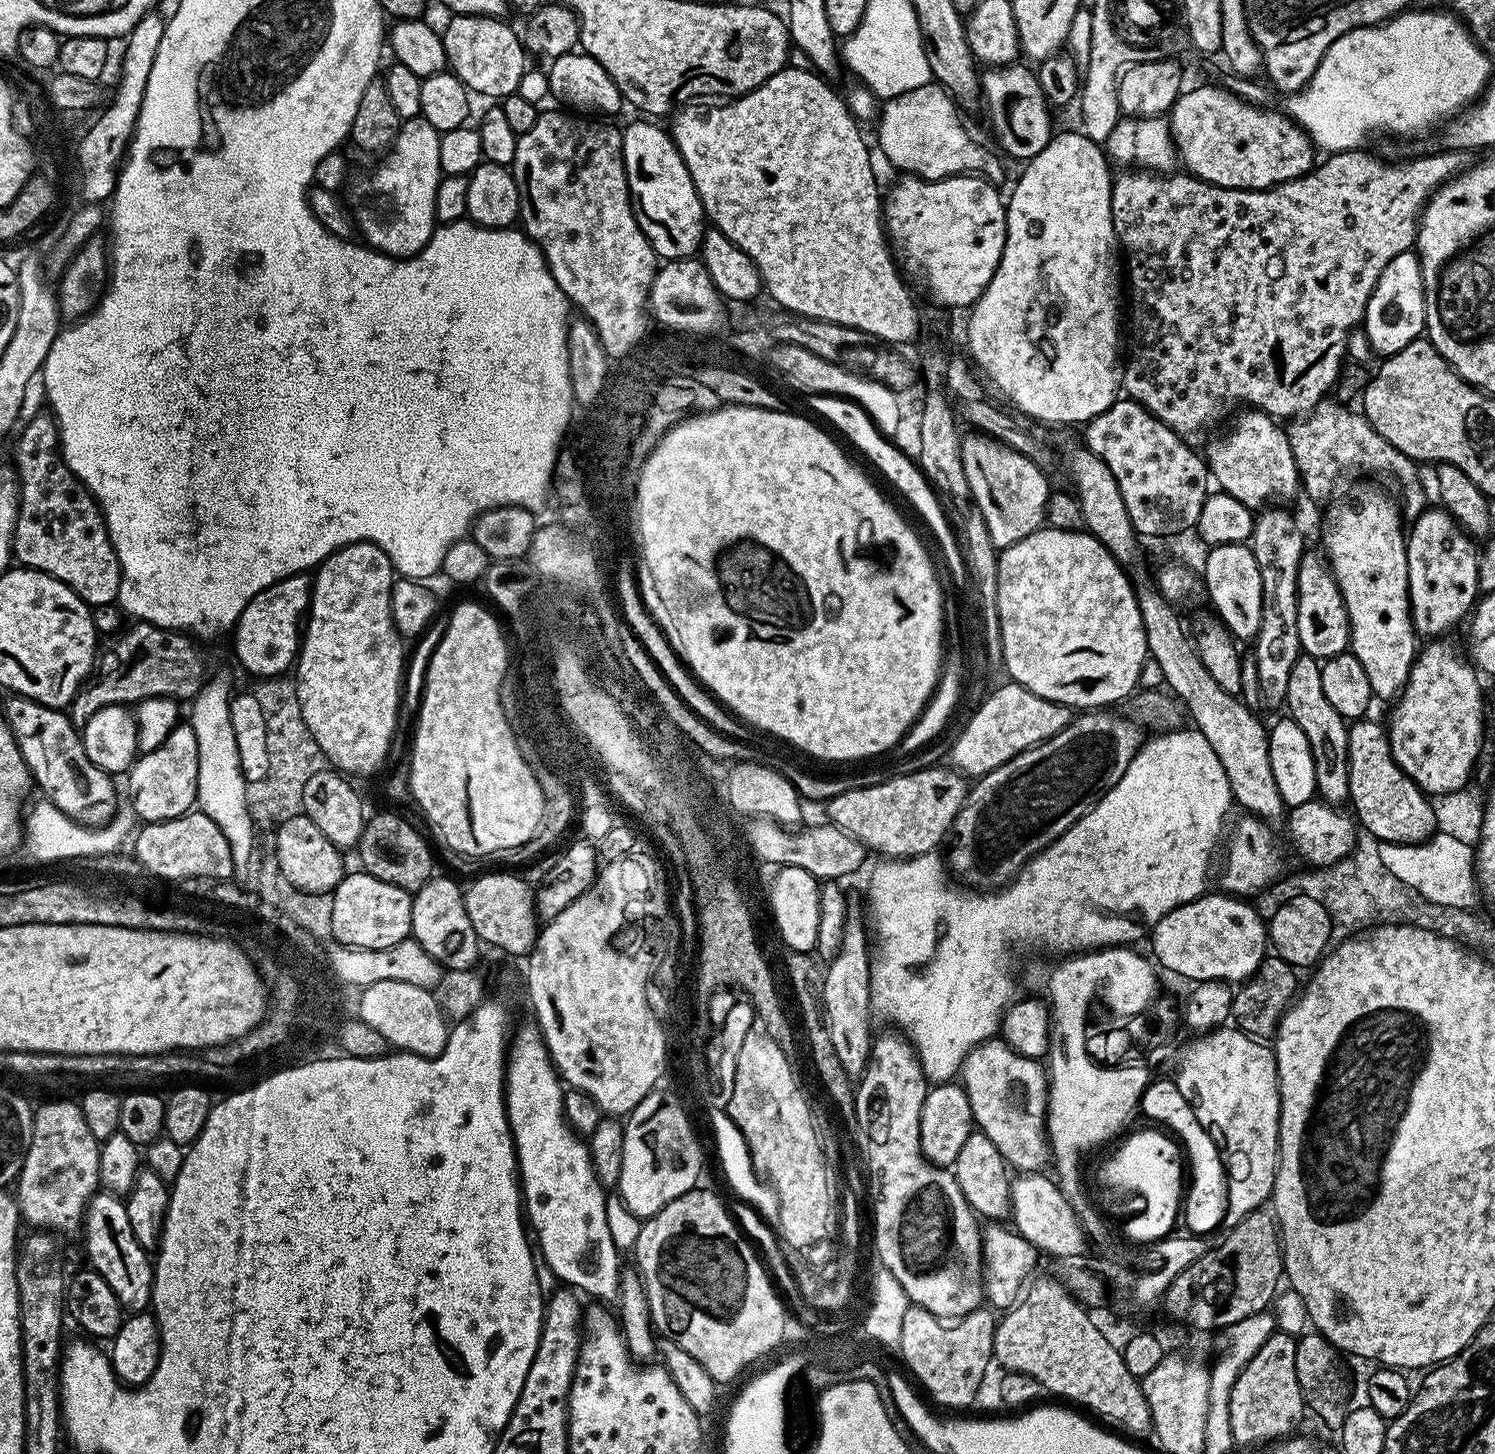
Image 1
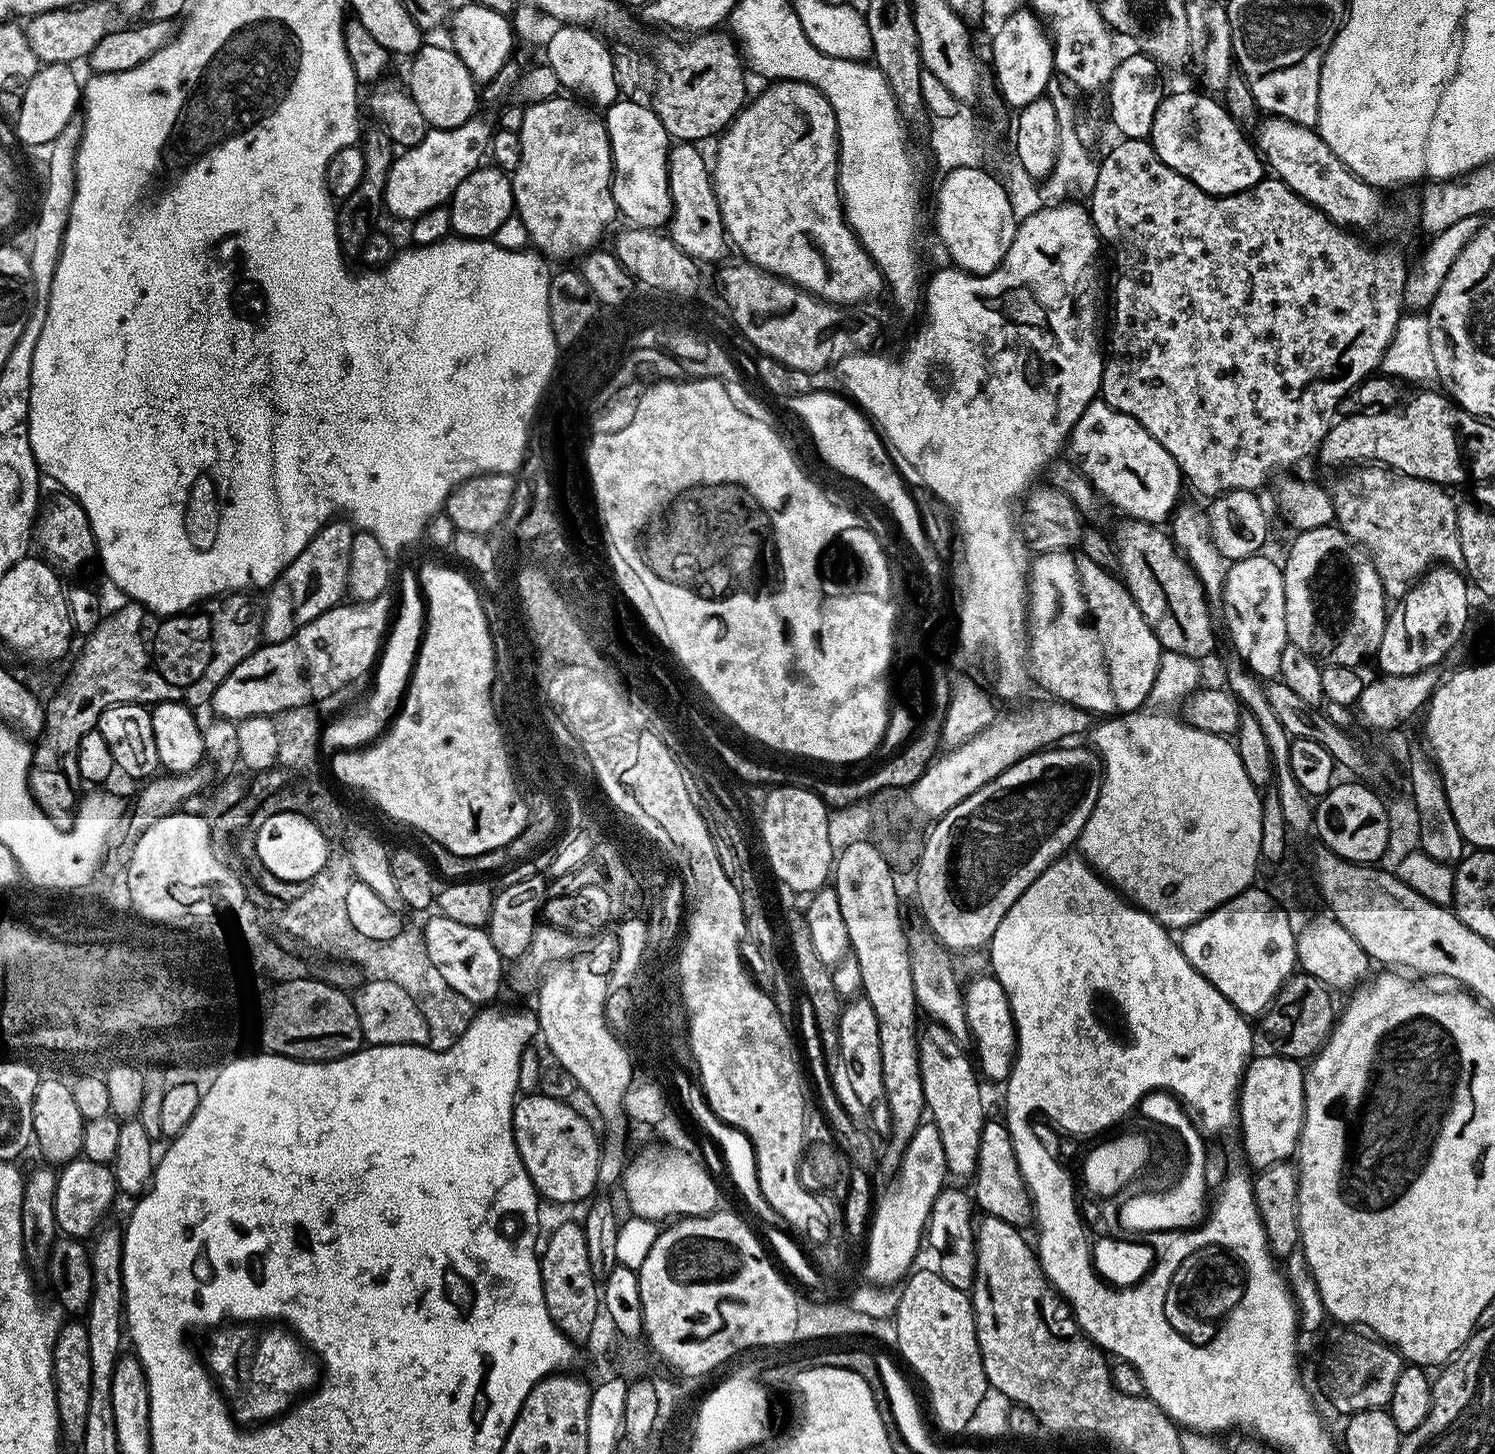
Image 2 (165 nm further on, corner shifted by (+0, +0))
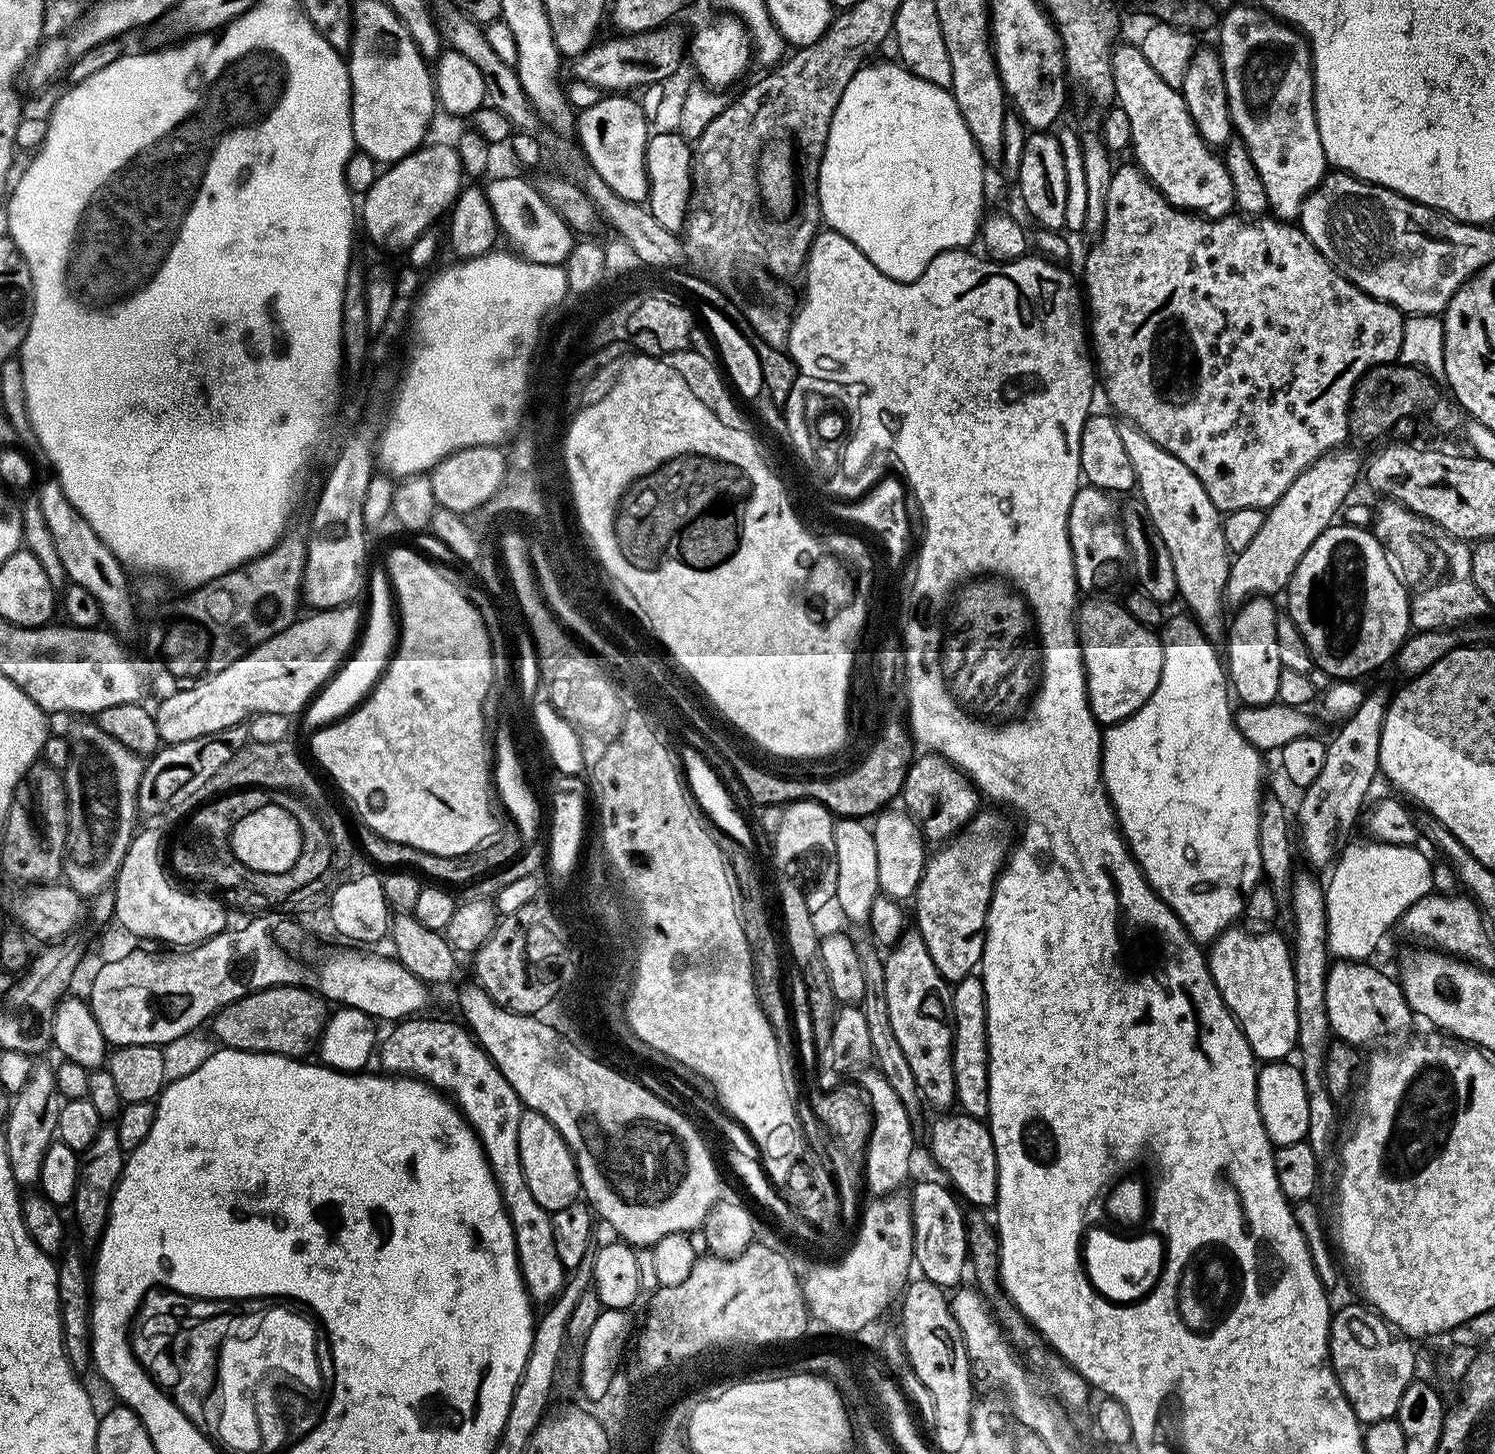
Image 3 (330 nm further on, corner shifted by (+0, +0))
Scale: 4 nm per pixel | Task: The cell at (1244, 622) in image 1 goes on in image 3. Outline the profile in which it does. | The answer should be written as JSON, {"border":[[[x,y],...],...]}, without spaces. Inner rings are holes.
{"border":[[[1254,596],[1251,600],[1244,601],[1235,609],[1236,617],[1233,620],[1231,617],[1230,627],[1226,632],[1228,682],[1235,699],[1240,699],[1239,703],[1249,708],[1271,704],[1277,699],[1281,672],[1276,629],[1278,609],[1272,603],[1267,596]]]}

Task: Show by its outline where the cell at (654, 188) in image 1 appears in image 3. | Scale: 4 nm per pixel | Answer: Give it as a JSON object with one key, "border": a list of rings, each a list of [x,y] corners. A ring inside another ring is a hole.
{"border":[[[608,94],[603,97],[605,100],[590,105],[581,116],[579,113],[574,136],[594,170],[602,174],[602,182],[606,182],[614,194],[638,204],[648,199],[646,146],[650,123],[644,117],[641,101],[630,97],[628,94]]]}

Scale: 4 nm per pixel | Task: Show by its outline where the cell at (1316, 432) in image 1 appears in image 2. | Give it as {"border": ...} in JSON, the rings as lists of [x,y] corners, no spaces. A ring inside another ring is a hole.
{"border":[[[1375,462],[1363,466],[1352,466],[1330,484],[1330,495],[1334,502],[1335,527],[1341,528],[1356,545],[1372,560],[1374,570],[1384,587],[1389,601],[1401,600],[1412,585],[1433,566],[1463,565],[1462,542],[1458,538],[1457,501],[1447,496],[1439,484],[1407,476],[1392,468],[1385,468]]]}

